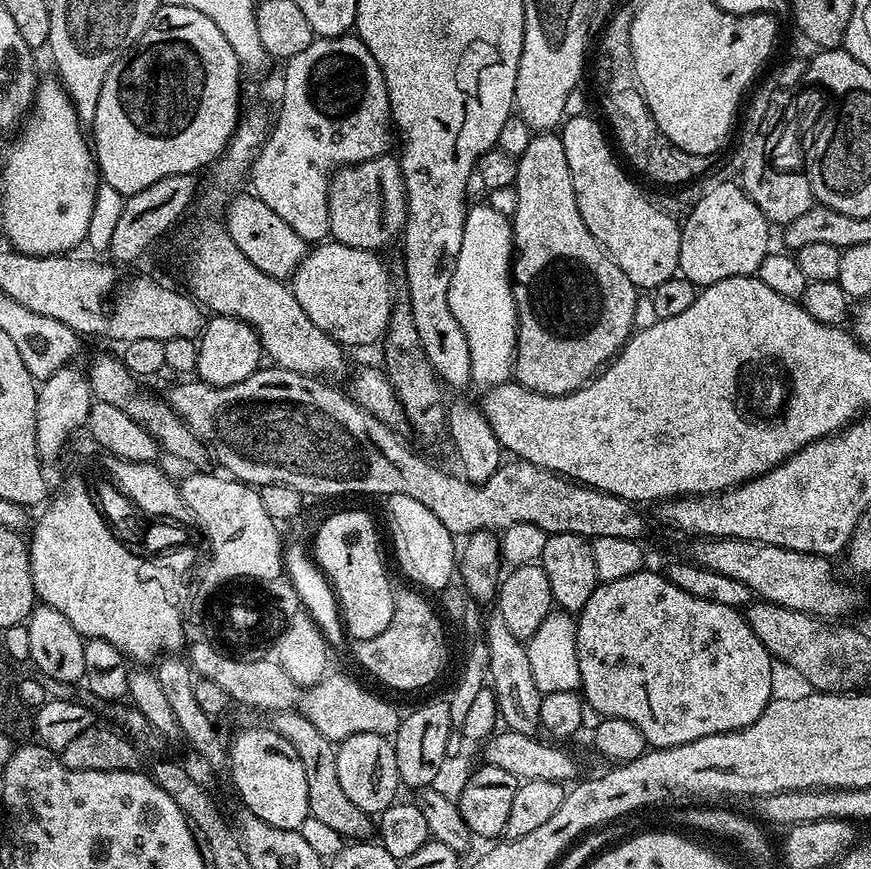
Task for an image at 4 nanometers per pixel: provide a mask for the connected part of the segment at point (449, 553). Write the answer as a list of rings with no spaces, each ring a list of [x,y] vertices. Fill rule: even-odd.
[[[406,494],[387,497],[386,504],[388,520],[392,523],[392,540],[396,543],[396,560],[401,570],[413,580],[409,580],[413,585],[439,594],[444,587],[453,583],[458,572],[458,544],[452,532],[446,530],[438,518],[434,518],[434,510],[426,510],[422,502],[406,498]]]

